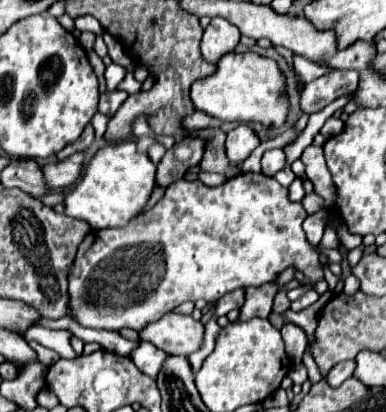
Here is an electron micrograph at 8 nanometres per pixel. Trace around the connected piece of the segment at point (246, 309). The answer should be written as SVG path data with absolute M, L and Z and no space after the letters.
M278 276L270 284L262 284L262 286L254 286L254 288L244 288L246 302L240 308L240 320L250 320L254 316L258 316L258 318L268 318L270 316L274 298L278 294L278 284L276 282L278 282Z

